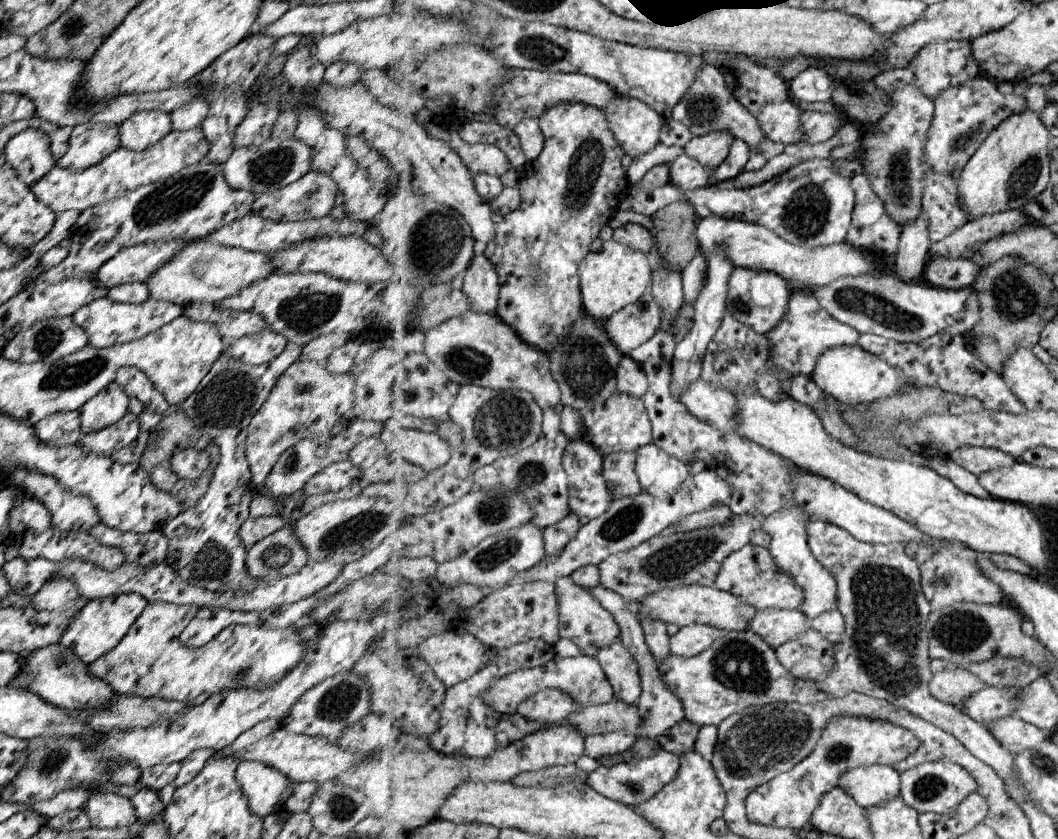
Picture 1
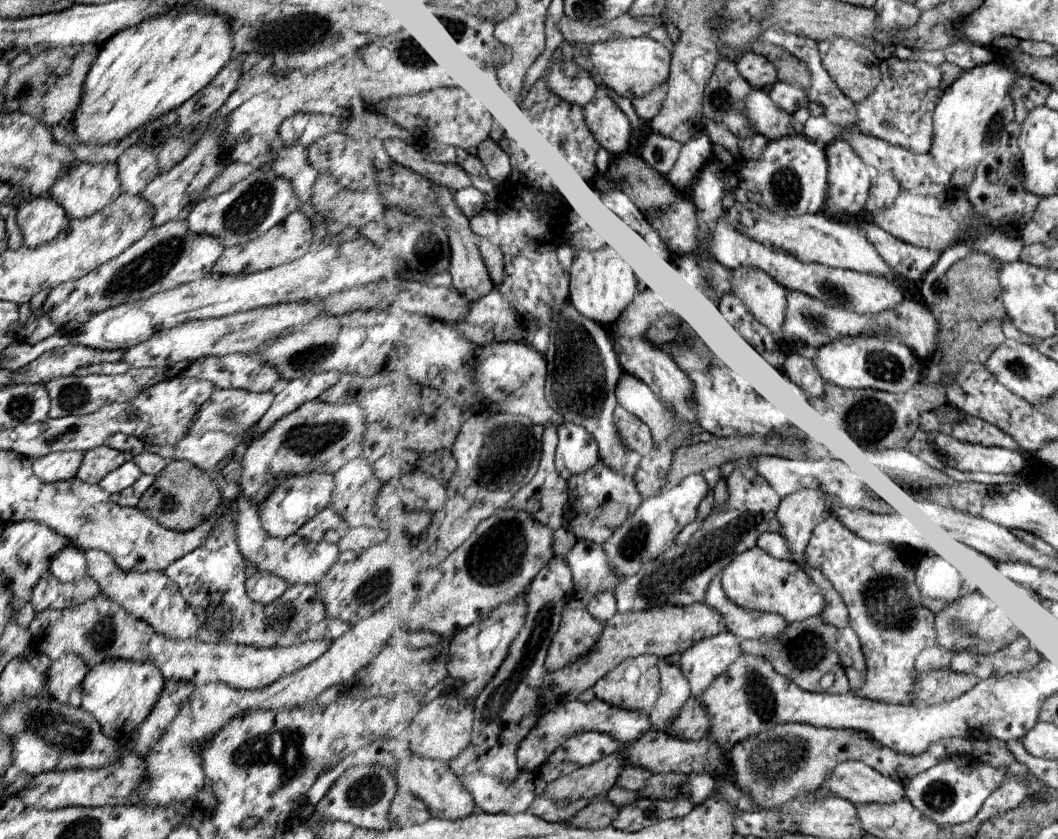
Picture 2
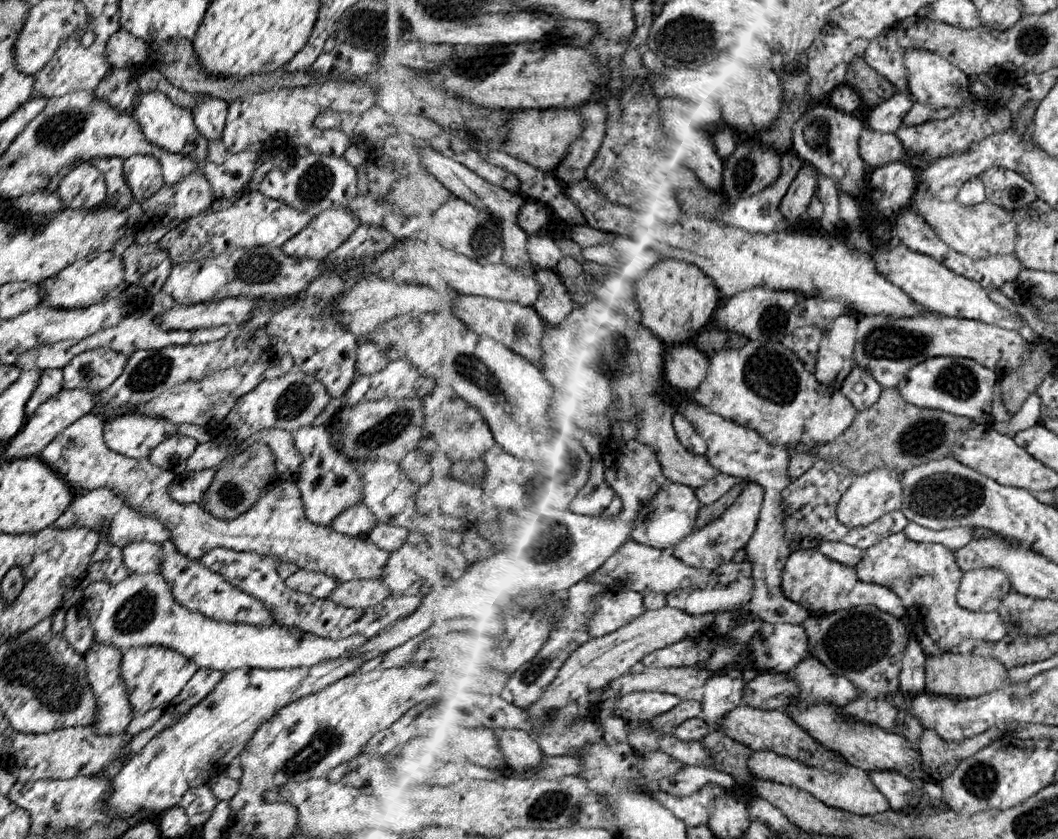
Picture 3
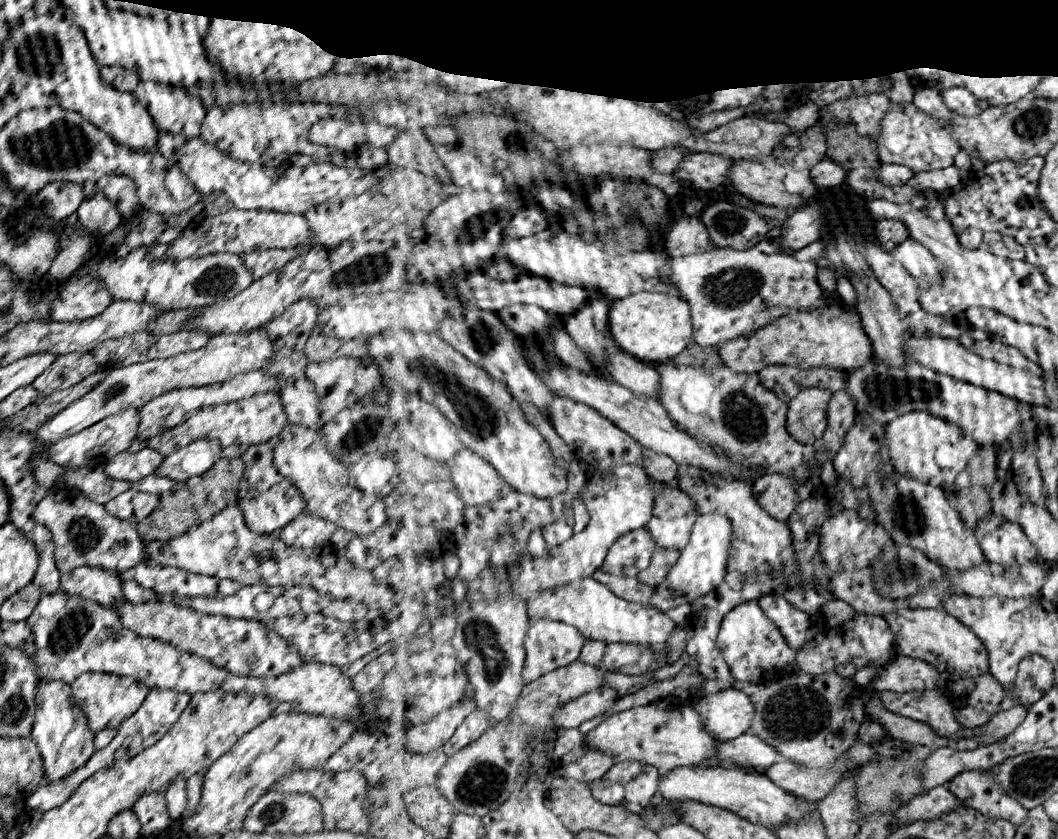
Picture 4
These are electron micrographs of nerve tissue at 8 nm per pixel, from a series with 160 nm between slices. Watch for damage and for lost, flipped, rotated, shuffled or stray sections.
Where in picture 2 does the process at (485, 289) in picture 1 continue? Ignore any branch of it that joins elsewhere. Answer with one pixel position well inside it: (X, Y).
(471, 275)

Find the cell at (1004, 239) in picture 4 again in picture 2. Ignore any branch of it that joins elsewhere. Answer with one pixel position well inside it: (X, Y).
(920, 174)

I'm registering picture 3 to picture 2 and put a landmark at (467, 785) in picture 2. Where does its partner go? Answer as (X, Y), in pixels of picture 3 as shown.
(520, 726)

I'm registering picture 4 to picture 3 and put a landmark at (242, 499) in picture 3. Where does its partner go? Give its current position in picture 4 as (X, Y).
(191, 514)

